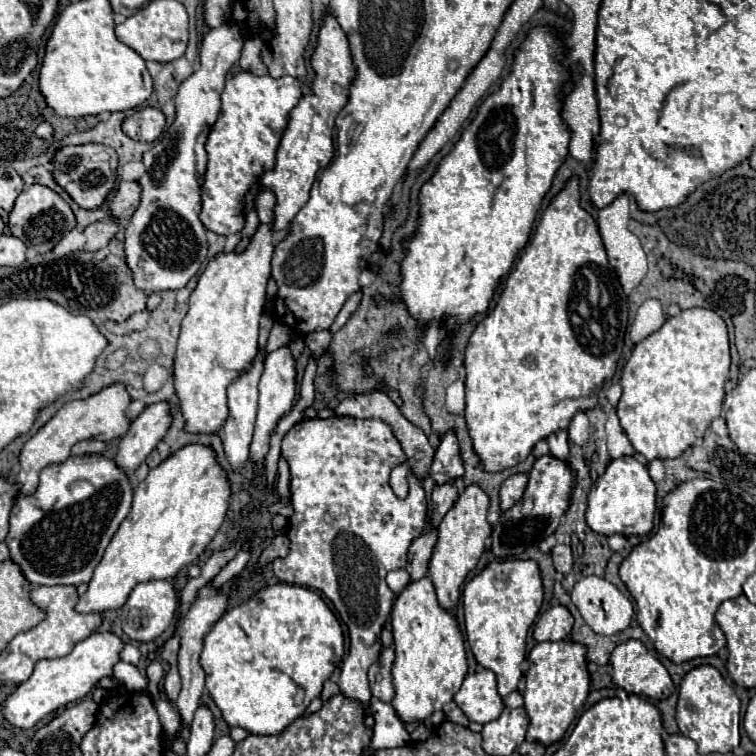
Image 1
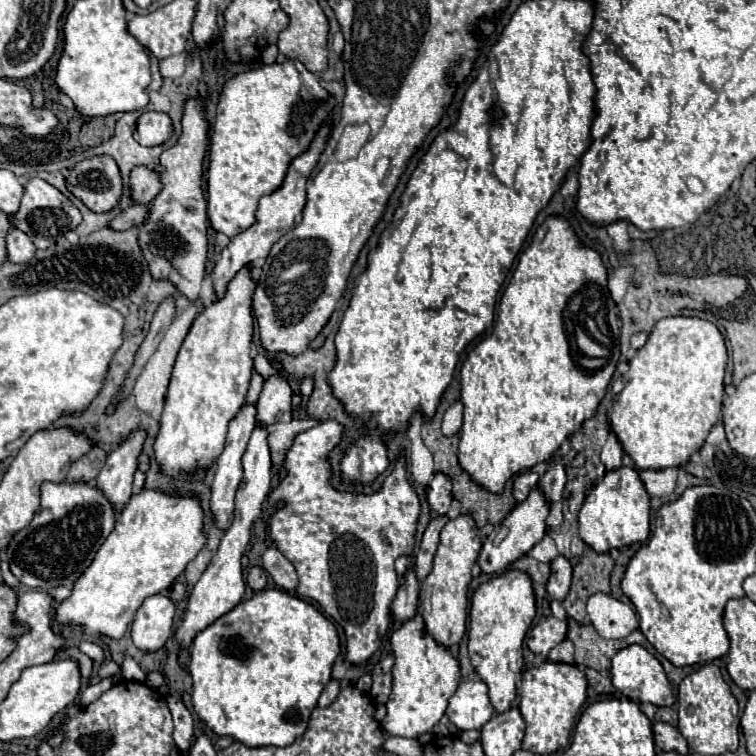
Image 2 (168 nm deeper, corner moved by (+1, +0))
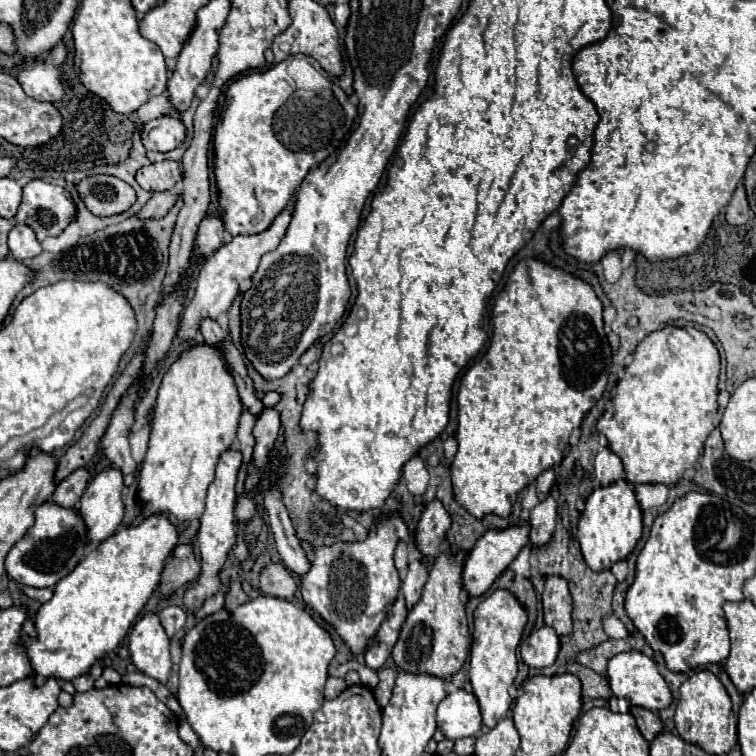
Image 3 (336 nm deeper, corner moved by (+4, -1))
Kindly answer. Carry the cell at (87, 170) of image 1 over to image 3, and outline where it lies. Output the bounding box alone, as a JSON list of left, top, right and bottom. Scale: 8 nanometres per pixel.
[77,176,137,216]

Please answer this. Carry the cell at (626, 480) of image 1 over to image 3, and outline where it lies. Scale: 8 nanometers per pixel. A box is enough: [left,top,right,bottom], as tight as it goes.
[577,480,643,572]

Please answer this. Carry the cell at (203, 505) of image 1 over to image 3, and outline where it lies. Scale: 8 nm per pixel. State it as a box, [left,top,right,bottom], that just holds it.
[21,514,177,686]

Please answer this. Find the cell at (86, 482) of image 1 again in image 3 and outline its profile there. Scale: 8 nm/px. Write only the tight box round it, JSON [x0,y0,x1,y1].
[5,502,89,588]

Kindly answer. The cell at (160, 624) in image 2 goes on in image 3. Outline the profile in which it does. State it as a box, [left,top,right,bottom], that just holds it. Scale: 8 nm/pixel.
[129,614,173,684]

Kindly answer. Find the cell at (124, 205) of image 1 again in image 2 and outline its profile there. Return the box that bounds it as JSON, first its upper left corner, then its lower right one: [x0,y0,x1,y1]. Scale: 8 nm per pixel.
[130,167,162,205]

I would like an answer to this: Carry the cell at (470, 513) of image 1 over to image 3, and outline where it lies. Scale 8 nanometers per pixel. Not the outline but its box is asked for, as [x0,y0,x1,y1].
[393,550,469,678]

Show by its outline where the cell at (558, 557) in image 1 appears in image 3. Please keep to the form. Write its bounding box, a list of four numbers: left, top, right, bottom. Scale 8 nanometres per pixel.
[543,576,573,638]

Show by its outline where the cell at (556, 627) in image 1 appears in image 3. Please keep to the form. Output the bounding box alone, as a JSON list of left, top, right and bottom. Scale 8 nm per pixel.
[519,626,559,668]

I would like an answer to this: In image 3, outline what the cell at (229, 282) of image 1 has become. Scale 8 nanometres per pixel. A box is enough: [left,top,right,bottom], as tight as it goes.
[137,344,243,598]

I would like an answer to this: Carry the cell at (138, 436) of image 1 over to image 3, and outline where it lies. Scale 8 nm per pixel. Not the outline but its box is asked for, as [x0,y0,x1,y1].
[79,468,123,544]

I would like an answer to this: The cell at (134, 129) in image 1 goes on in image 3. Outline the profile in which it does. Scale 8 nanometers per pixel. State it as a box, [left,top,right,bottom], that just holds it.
[143,116,185,152]

